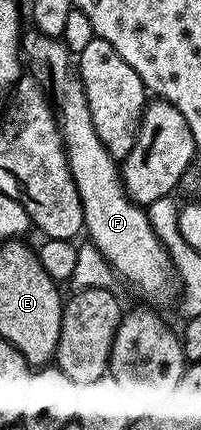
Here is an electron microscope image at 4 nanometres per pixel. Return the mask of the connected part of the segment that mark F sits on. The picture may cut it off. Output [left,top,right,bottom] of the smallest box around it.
[23,35,179,307]

